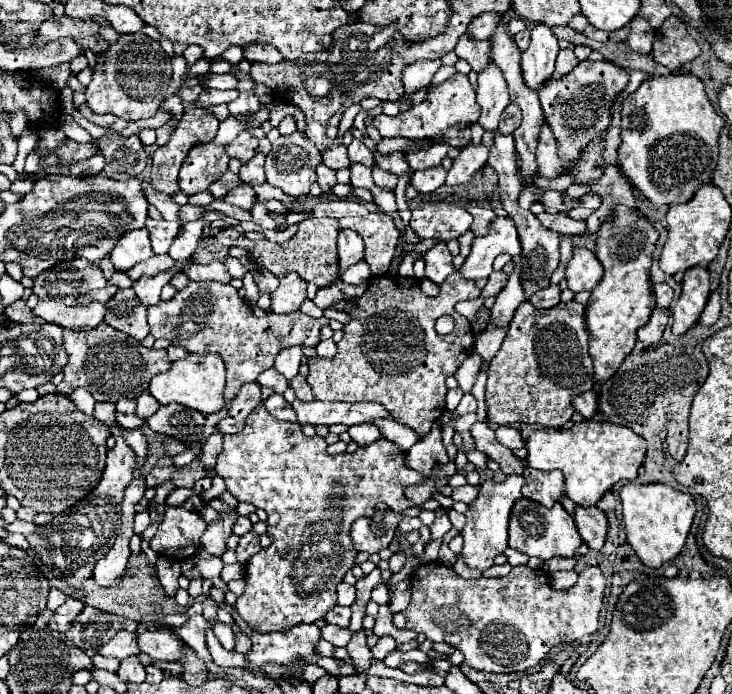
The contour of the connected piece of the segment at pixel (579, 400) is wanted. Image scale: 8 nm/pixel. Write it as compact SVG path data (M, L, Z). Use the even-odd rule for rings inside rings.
M590 390L590 392L584 392L584 394L578 394L574 400L572 400L572 406L576 412L582 414L584 420L590 420L596 412L596 392Z

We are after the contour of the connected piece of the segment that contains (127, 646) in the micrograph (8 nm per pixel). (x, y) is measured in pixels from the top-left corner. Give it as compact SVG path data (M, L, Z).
M118 632L108 644L100 646L100 650L96 650L98 654L102 656L114 656L118 660L124 660L128 656L134 656L134 654L140 654L138 650L138 636L132 634L132 632Z

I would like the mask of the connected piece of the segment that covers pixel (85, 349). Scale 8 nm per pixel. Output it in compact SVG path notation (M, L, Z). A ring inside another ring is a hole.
M100 322L92 330L68 330L64 328L64 350L68 354L68 364L62 368L64 380L56 386L60 394L72 394L76 388L86 388L98 402L118 402L120 398L138 398L148 390L152 376L168 370L170 360L166 350L148 350L136 338L128 338L120 330L114 330L106 322Z

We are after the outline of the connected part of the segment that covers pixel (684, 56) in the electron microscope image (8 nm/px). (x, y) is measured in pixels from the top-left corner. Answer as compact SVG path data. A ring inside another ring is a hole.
M670 16L660 30L656 30L652 58L668 70L678 70L682 64L692 62L700 54L698 42L690 36L684 20Z

